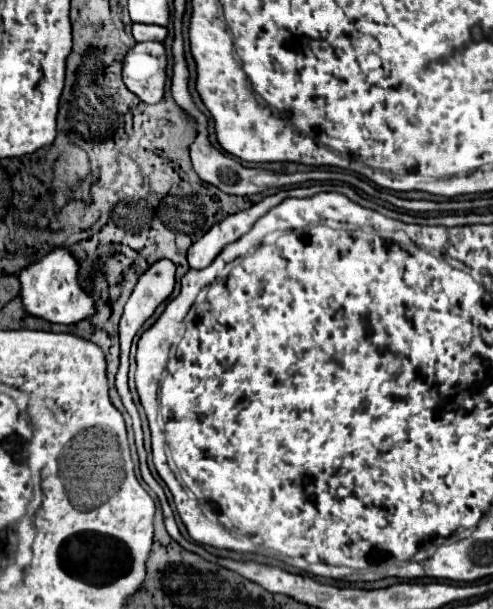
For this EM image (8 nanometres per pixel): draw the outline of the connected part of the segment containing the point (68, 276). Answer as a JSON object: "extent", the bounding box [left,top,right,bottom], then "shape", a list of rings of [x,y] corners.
{"extent":[19,248,95,324],"shape":[[[55,248],[41,262],[35,262],[29,268],[25,268],[19,274],[25,310],[33,316],[57,324],[75,324],[83,318],[91,318],[95,314],[95,304],[93,298],[79,286],[77,270],[79,270],[77,260],[63,248]]]}

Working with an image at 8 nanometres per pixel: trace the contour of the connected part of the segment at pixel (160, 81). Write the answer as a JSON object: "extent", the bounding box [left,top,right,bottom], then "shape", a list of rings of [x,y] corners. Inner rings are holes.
{"extent":[123,42,167,104],"shape":[[[161,42],[135,44],[123,62],[125,86],[147,104],[157,104],[165,96],[167,50]]]}

